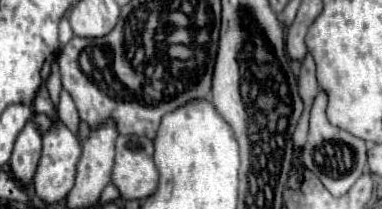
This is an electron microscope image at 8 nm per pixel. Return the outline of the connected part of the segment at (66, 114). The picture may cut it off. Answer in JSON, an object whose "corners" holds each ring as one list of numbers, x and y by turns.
{"corners":[[62,90,62,94,60,94,58,116,60,116,60,122,62,122,64,126,68,126,68,130,70,130,72,134,78,132,78,122,80,122,80,120,78,120,78,112,76,112,76,106,74,106,74,102,72,102,72,98,68,96,66,90]]}

